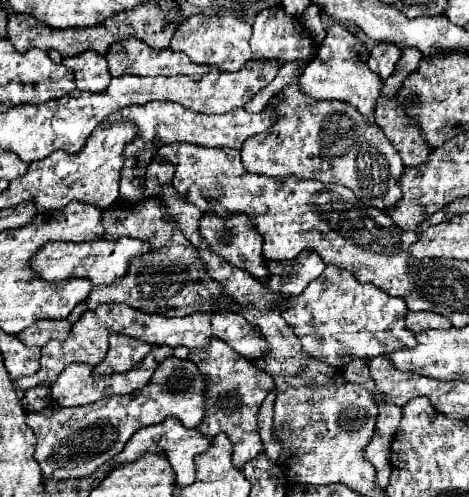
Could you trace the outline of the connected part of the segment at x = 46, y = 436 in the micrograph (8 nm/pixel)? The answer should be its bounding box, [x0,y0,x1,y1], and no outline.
[26,356,206,480]

